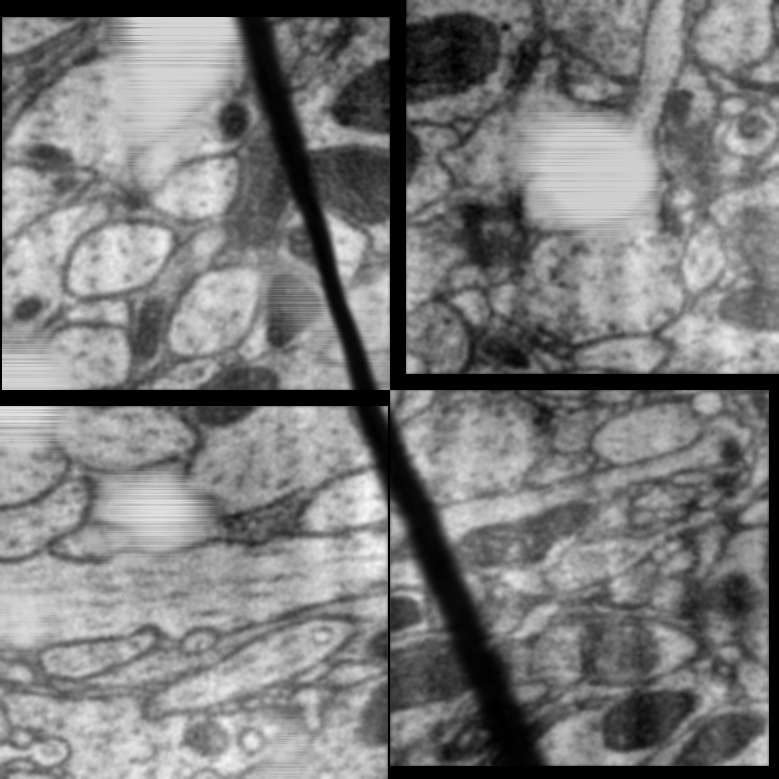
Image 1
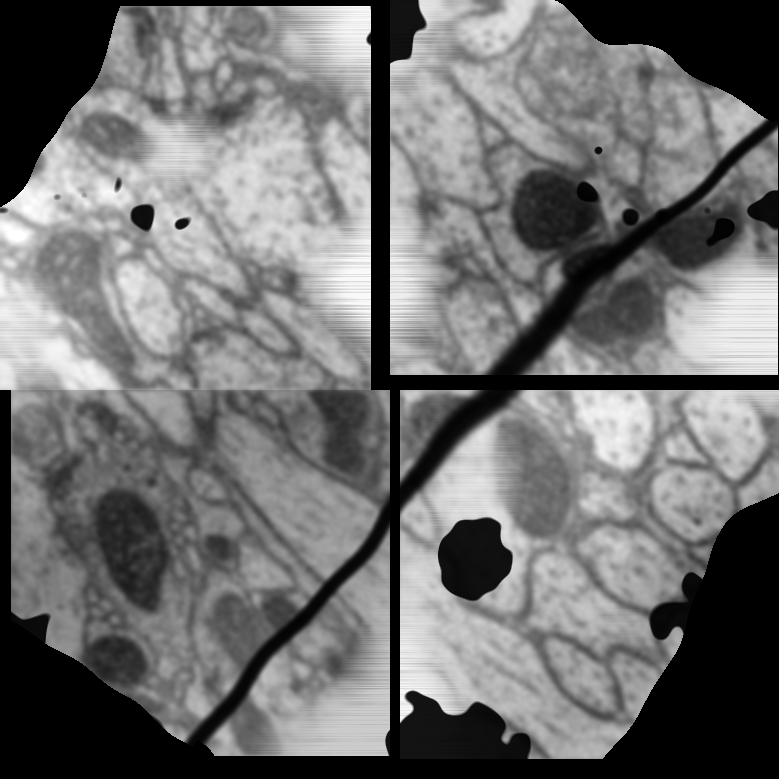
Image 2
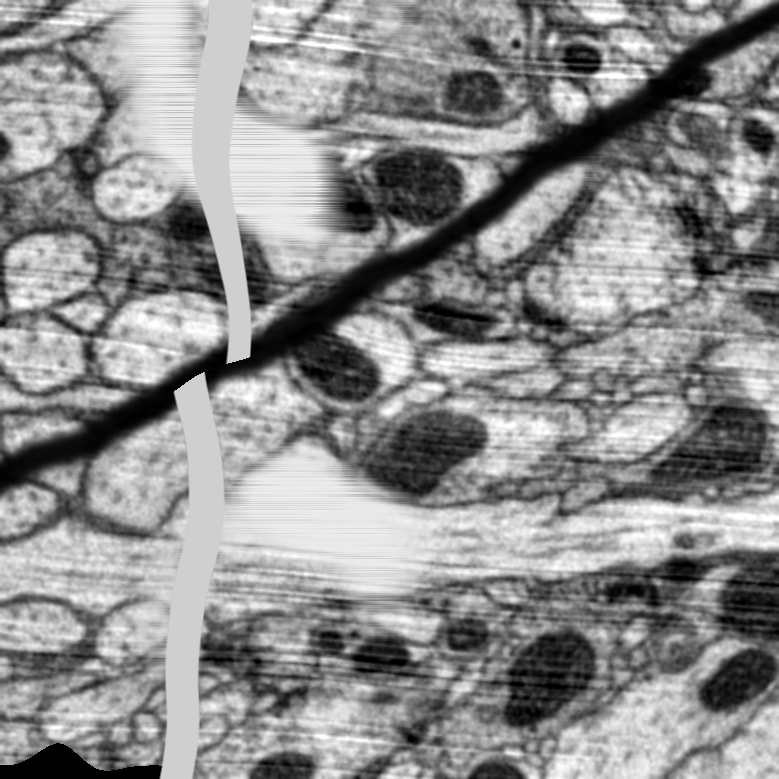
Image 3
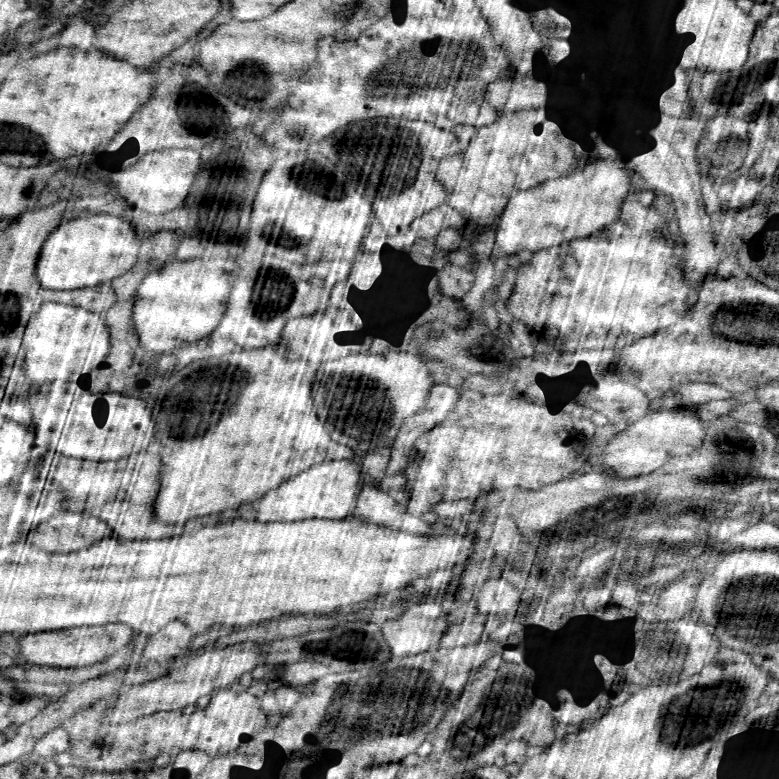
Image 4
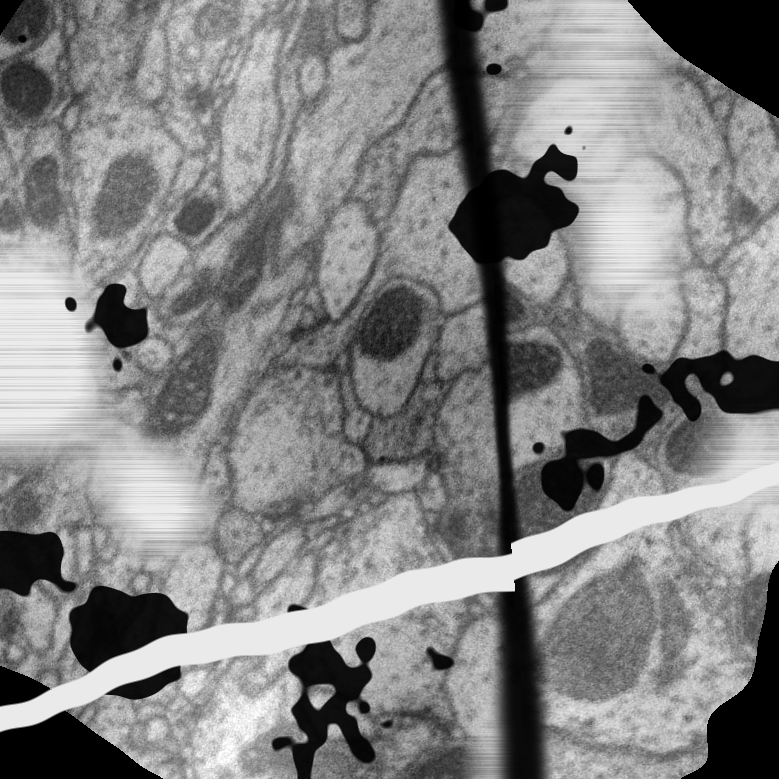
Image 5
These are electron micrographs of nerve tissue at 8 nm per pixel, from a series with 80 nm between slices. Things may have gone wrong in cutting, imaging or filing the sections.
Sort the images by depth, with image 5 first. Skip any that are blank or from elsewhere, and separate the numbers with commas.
5, 1, 4, 2, 3

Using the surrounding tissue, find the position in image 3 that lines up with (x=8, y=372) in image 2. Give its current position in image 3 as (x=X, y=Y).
(x=720, y=568)

